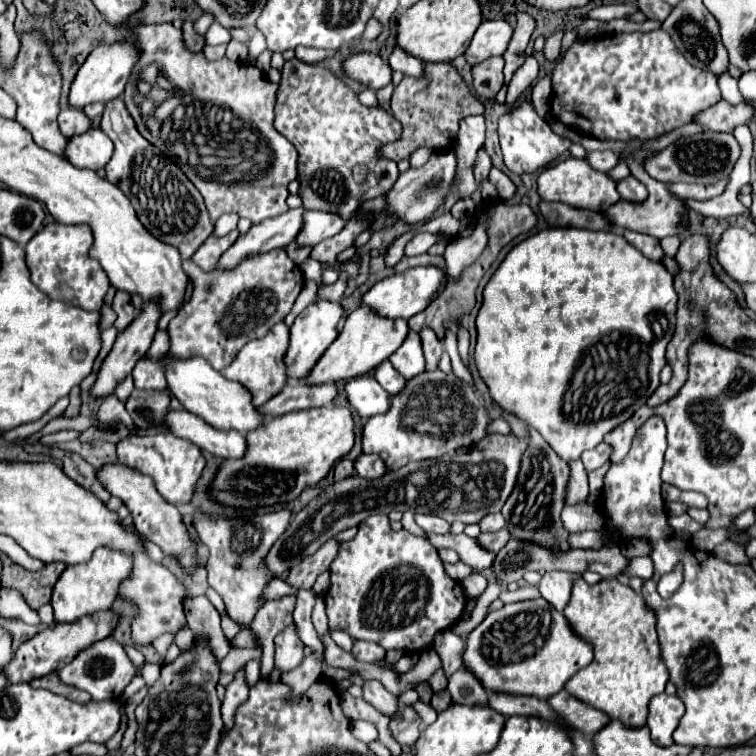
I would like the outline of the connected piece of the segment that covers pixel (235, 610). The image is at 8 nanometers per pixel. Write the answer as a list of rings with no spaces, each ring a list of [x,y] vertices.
[[[286,509],[264,515],[252,515],[250,519],[210,519],[200,511],[194,513],[194,527],[200,535],[200,541],[208,547],[208,583],[222,597],[228,615],[240,625],[240,631],[250,627],[258,609],[264,605],[262,593],[264,587],[270,583],[272,573],[268,571],[268,567],[264,567],[262,559],[276,543],[276,539],[286,531],[290,519],[292,513]]]

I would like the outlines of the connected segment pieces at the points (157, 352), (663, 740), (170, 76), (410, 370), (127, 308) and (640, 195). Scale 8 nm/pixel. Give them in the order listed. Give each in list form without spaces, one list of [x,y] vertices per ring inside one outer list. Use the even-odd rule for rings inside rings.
[[[160,329],[160,331],[156,331],[154,341],[152,341],[152,347],[150,347],[150,351],[148,351],[146,355],[148,355],[152,361],[158,361],[158,357],[164,355],[168,349],[170,349],[168,331],[166,331],[166,329]]]
[[[658,695],[650,701],[650,715],[648,715],[648,727],[652,741],[656,745],[668,747],[674,743],[672,733],[678,727],[678,721],[684,715],[684,703],[676,695]]]
[[[170,23],[140,25],[134,29],[134,35],[138,37],[138,45],[142,47],[142,57],[140,57],[138,65],[134,67],[134,73],[128,81],[128,87],[122,95],[122,99],[124,99],[130,115],[136,119],[140,133],[152,145],[156,145],[160,151],[174,157],[174,163],[184,171],[184,175],[202,193],[208,215],[220,217],[224,213],[238,213],[240,217],[246,217],[250,223],[262,223],[264,219],[286,213],[288,211],[288,205],[286,205],[288,183],[296,179],[298,153],[292,147],[292,143],[288,143],[288,139],[284,139],[274,129],[274,101],[276,101],[278,85],[268,81],[268,77],[258,67],[252,67],[246,63],[236,63],[226,57],[222,57],[220,61],[206,61],[202,53],[186,51],[186,47],[182,43],[182,31],[172,27]],[[152,63],[156,63],[158,69],[166,75],[166,79],[184,93],[170,93],[170,97],[166,93],[164,99],[156,99],[154,113],[146,115],[142,109],[142,103],[134,99],[134,93],[136,93],[136,83],[138,83],[140,71]],[[222,109],[230,109],[232,115],[244,123],[216,123],[214,117]]]
[[[410,331],[402,347],[390,357],[390,363],[402,377],[412,377],[418,375],[420,371],[426,369],[426,359],[422,353],[422,343],[416,331]]]
[[[116,291],[112,309],[114,309],[116,315],[118,315],[118,319],[116,319],[116,323],[114,323],[114,327],[116,327],[118,331],[122,331],[124,327],[128,327],[128,323],[132,323],[134,315],[136,315],[136,309],[134,309],[134,305],[132,305],[132,301],[130,301],[130,295],[124,293],[124,291]]]
[[[628,175],[626,179],[618,181],[618,191],[622,195],[622,199],[626,201],[634,201],[634,203],[640,203],[640,201],[646,201],[648,197],[648,189],[644,183],[640,183],[636,177]]]

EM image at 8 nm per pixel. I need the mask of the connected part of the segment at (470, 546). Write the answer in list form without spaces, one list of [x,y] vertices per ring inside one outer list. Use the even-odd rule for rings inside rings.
[[[428,533],[428,541],[434,545],[434,547],[450,547],[454,549],[460,559],[472,567],[472,573],[480,573],[482,569],[490,567],[492,565],[492,559],[496,557],[494,553],[482,549],[476,539],[470,539],[468,535],[460,533],[460,535],[430,535]]]

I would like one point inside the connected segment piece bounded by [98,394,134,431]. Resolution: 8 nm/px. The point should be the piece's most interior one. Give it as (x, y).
(111, 409)

